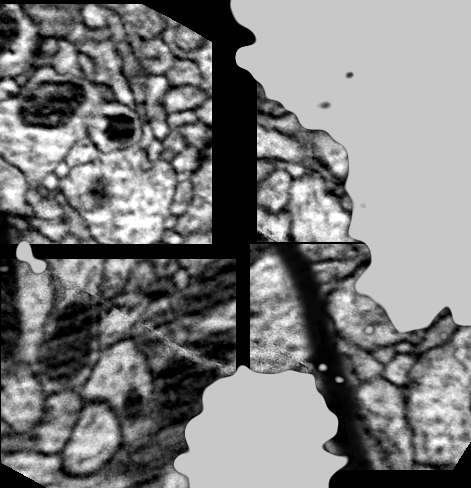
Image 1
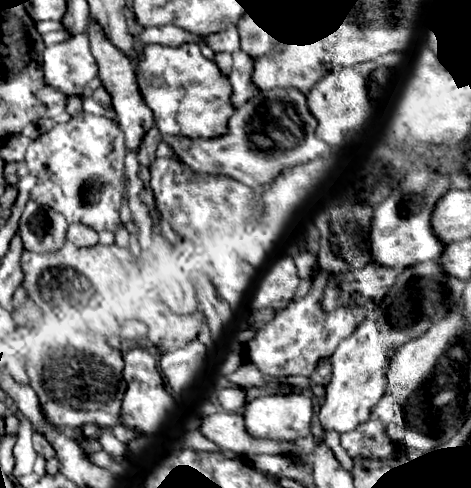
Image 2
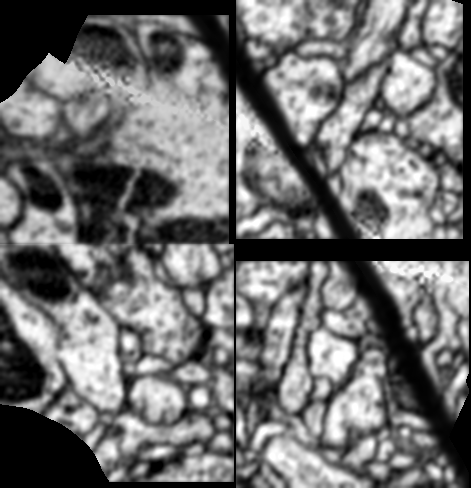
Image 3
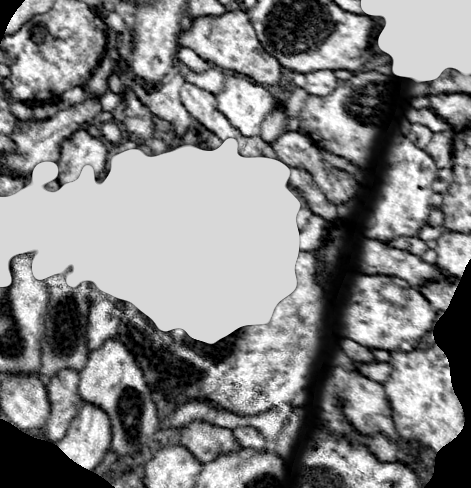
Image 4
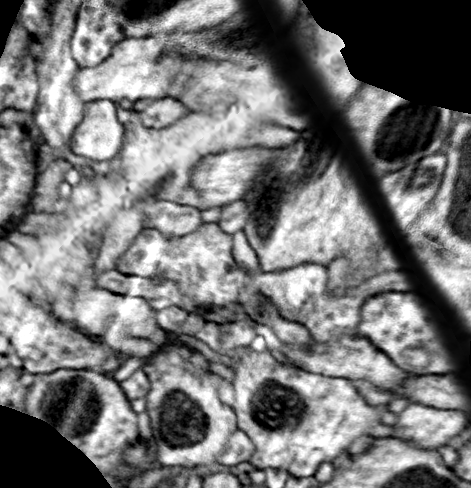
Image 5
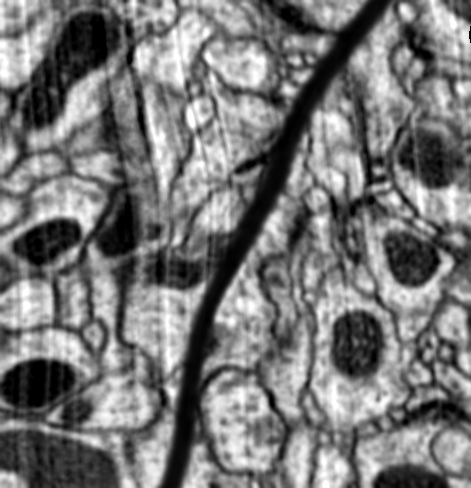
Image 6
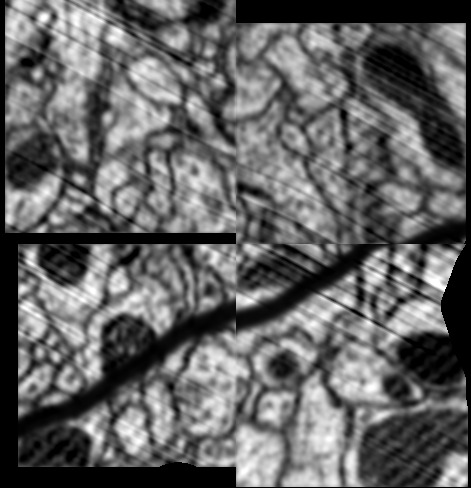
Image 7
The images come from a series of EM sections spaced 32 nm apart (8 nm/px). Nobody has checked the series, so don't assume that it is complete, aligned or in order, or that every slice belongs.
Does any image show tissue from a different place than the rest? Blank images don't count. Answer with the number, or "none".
none

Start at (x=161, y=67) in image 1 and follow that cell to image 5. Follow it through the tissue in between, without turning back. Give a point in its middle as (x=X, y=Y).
(x=184, y=487)

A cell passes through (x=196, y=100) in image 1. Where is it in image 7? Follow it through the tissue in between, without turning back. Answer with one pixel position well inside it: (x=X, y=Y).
(x=30, y=323)

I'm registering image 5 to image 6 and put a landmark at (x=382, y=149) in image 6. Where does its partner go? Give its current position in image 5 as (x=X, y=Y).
(x=86, y=360)

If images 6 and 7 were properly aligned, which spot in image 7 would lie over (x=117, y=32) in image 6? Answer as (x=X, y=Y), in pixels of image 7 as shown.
(x=363, y=61)

